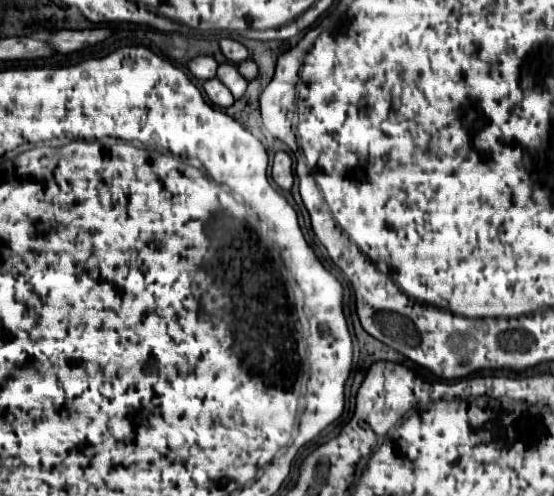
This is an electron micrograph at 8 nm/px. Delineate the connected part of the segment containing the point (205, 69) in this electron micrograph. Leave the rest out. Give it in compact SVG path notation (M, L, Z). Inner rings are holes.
M201 55L201 57L193 57L189 63L187 63L189 71L193 77L197 79L213 79L215 77L215 71L217 71L217 61L209 55Z

